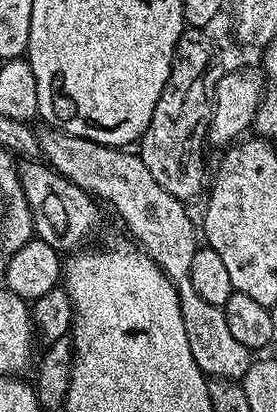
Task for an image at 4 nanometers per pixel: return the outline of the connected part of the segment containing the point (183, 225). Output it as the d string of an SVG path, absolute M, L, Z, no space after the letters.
M51 127L41 128L38 140L40 157L51 166L53 171L70 179L70 183L77 185L83 193L101 202L102 200L109 201L116 208L117 215L124 220L125 227L132 232L131 240L139 245L150 259L154 259L154 263L158 263L160 270L170 279L170 283L176 289L176 294L180 297L182 324L186 326L186 340L190 343L190 352L194 355L194 363L198 363L204 376L207 378L224 377L226 380L237 382L243 379L246 371L252 365L253 354L246 347L242 347L238 339L234 339L234 334L231 333L230 326L226 323L223 308L214 303L206 303L206 299L198 299L198 291L194 291L190 283L190 259L194 259L194 251L198 248L198 225L197 222L196 225L192 222L192 217L188 214L189 206L179 201L174 195L170 195L166 187L161 187L154 179L154 175L150 175L146 163L142 163L139 152L131 148L94 143L90 139L82 139L78 135L70 135L62 132L61 129Z

